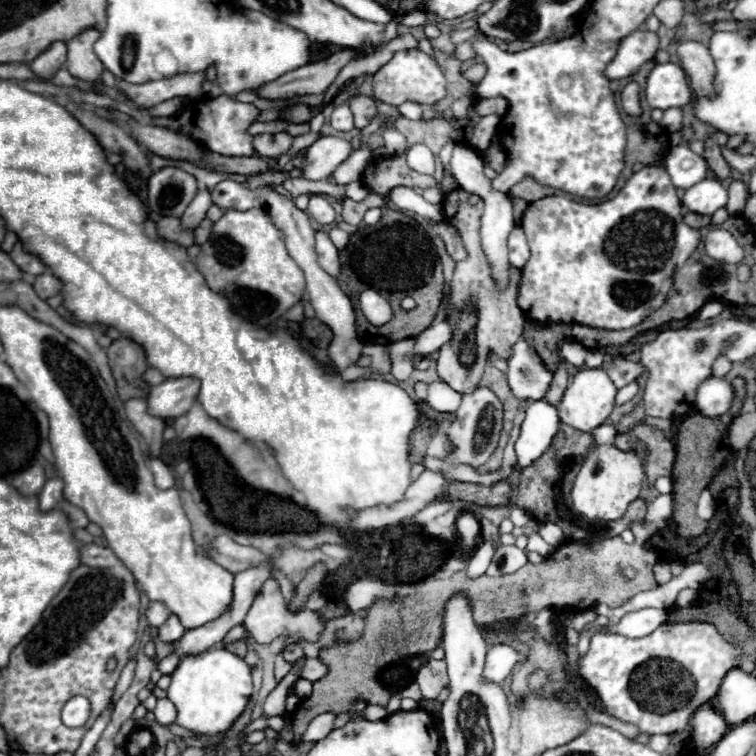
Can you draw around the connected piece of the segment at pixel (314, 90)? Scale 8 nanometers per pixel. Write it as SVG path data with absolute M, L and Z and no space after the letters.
M340 49L328 59L308 63L304 67L288 71L276 81L260 85L258 89L254 89L254 93L262 99L290 99L294 95L318 95L326 91L326 87L334 81L338 71L356 57L360 57L358 51Z

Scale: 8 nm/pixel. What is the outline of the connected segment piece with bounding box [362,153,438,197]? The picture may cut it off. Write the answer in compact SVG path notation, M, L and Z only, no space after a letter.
M404 153L394 155L394 157L384 157L380 163L372 161L362 175L362 183L372 193L378 193L380 197L386 197L398 185L420 187L420 189L432 189L438 185L432 175L420 175L420 173L412 171L406 165Z

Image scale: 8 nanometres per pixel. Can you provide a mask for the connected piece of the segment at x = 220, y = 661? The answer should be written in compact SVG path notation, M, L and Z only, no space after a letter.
M210 647L198 655L184 655L170 677L172 683L166 697L178 711L176 723L200 735L228 731L252 695L252 675L248 663L224 647Z

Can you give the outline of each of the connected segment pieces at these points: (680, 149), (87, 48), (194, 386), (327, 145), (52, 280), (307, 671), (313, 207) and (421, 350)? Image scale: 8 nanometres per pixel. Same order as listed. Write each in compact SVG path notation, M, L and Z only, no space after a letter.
M688 145L670 147L668 155L664 157L664 169L668 171L674 187L680 189L690 189L690 185L696 185L708 177L706 161Z
M88 29L66 43L68 45L66 69L72 77L88 81L88 83L100 83L102 81L104 65L94 55L94 49L92 49L94 41L98 41L98 37L100 37L98 29Z
M192 377L166 379L148 393L148 413L162 419L176 419L184 415L196 401L200 381Z
M330 135L320 137L306 151L308 155L306 165L302 167L304 177L314 179L314 181L326 179L328 175L334 173L334 169L338 169L338 165L342 165L342 161L346 161L346 157L350 157L350 153L354 153L352 141L330 137Z
M46 271L34 279L34 291L38 293L38 297L48 299L60 291L60 281L50 271Z
M306 659L300 677L304 677L304 679L314 683L314 681L326 677L326 673L328 673L328 665L324 661L320 661L320 659Z
M312 195L306 213L320 225L330 225L334 221L334 209L324 195Z
M444 319L440 323L430 325L426 331L422 331L416 337L416 345L414 345L414 357L426 357L430 353L434 353L436 349L440 349L444 343L448 343L454 335L454 327Z

